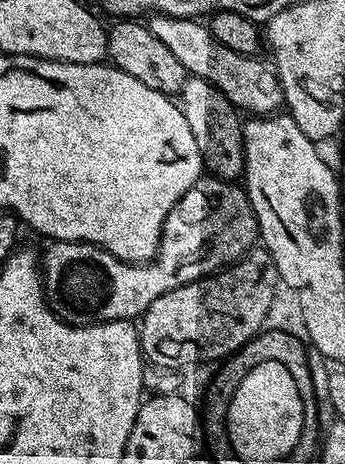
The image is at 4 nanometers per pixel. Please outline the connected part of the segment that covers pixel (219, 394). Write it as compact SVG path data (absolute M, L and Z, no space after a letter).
M271 327L261 330L257 336L252 338L248 343L244 344L230 354L220 364L220 368L211 379L206 393L204 395L204 421L207 426L215 427L218 425L226 425L229 418L229 406L231 399L235 395L235 391L239 389L240 383L243 382L244 375L252 371L253 367L260 363L276 361L284 367L288 367L289 374L300 385L306 384L310 377L310 369L308 367L308 359L306 357L307 346L294 335L282 329L270 329Z

